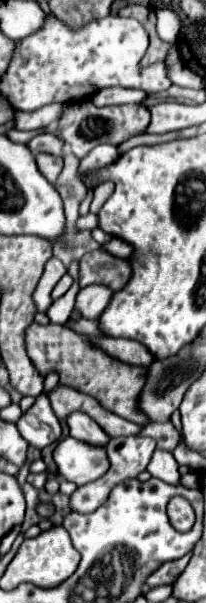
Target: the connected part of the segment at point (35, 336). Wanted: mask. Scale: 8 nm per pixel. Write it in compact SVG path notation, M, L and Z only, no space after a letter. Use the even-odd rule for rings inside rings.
M34 323L32 327L28 327L26 347L28 347L30 359L36 361L42 375L56 369L56 371L60 371L60 383L96 397L106 409L114 411L116 415L120 415L132 423L138 423L138 425L152 423L148 419L148 415L144 411L140 411L140 393L146 383L148 367L118 361L112 355L108 355L106 351L102 351L100 347L96 347L88 335L82 335L70 327L62 327L62 325L54 325L54 323L50 323L50 325Z

